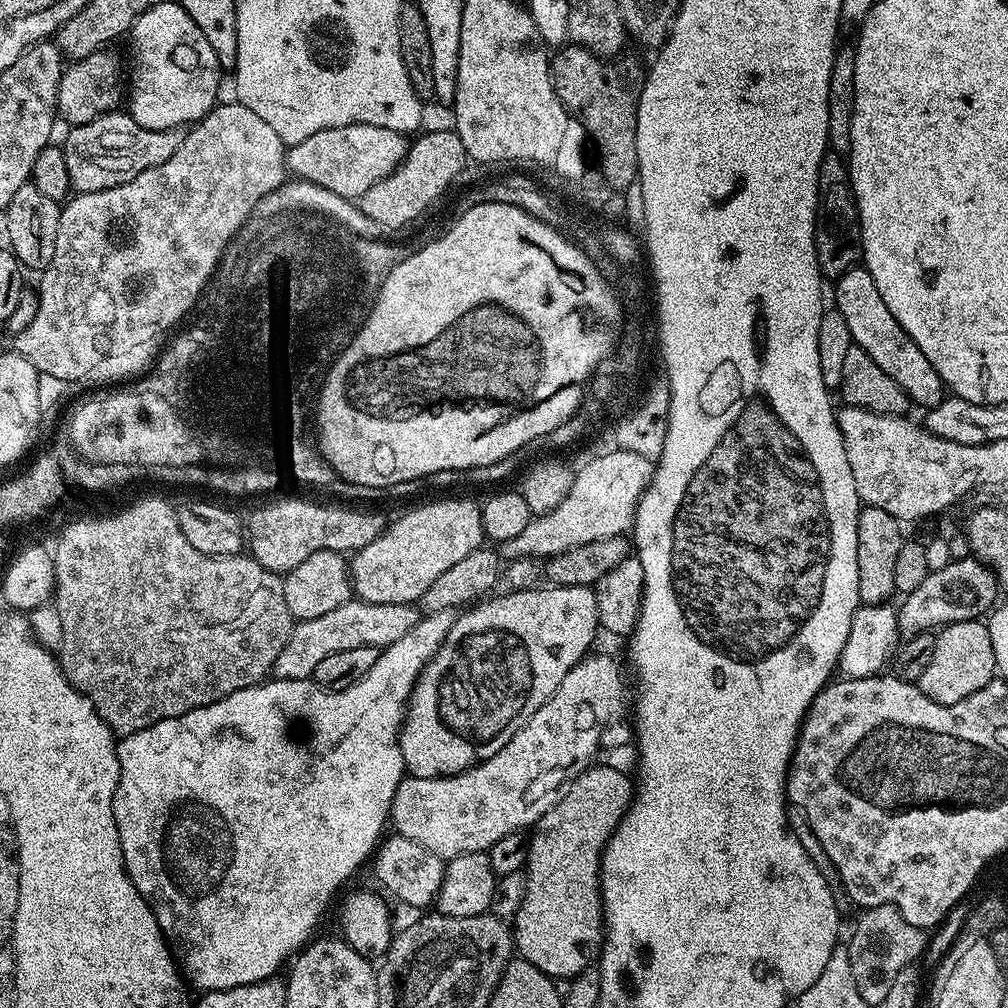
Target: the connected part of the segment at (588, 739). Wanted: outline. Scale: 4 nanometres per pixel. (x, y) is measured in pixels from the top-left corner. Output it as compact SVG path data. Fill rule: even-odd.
M589 654L578 661L570 674L562 678L562 686L558 686L552 697L536 711L534 718L530 718L530 722L526 722L526 726L522 726L498 754L475 768L469 768L459 776L418 778L405 775L398 790L394 790L390 809L390 824L396 827L393 828L395 835L410 838L410 842L418 842L418 846L426 846L426 850L434 854L451 858L487 852L498 838L531 829L550 806L559 802L560 793L570 777L582 774L597 759L596 751L600 752L602 748L601 729L613 718L623 717L627 708L629 711L630 688L628 692L618 660L615 655Z

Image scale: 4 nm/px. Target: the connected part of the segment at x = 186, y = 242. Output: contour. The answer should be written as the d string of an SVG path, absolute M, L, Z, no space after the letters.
M220 102L185 135L178 150L174 150L174 154L170 154L170 158L166 158L166 162L162 162L162 166L142 170L142 174L138 174L138 178L113 188L73 195L60 210L58 242L54 242L54 258L50 262L50 266L45 268L39 277L39 280L41 279L40 286L38 285L40 305L37 317L34 318L34 322L28 329L22 330L21 333L14 336L15 351L32 362L39 373L54 374L55 377L67 382L74 376L80 382L80 372L88 372L88 368L92 368L92 364L96 364L96 360L100 360L100 356L108 356L108 352L124 352L124 344L136 344L136 340L144 340L144 336L152 336L152 332L161 332L160 328L166 332L175 329L173 328L175 324L188 311L191 313L197 307L202 293L213 279L224 249L228 244L233 243L234 237L247 222L248 215L258 205L259 200L282 187L286 183L288 175L286 146L282 142L282 138L278 138L278 134L274 134L274 129L268 123L262 122L262 118L258 118L258 114L254 114L254 110L250 110L245 104Z

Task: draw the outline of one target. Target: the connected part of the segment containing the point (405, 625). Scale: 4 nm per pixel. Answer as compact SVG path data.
M353 598L321 617L297 621L286 646L275 659L271 673L277 680L311 679L315 667L329 654L354 650L359 646L384 649L413 629L422 618L417 605L402 603L370 603Z

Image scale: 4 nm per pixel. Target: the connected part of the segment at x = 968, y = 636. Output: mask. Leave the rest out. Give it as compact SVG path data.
M983 619L946 624L935 635L934 652L918 681L926 698L939 704L957 704L997 679L994 642Z

